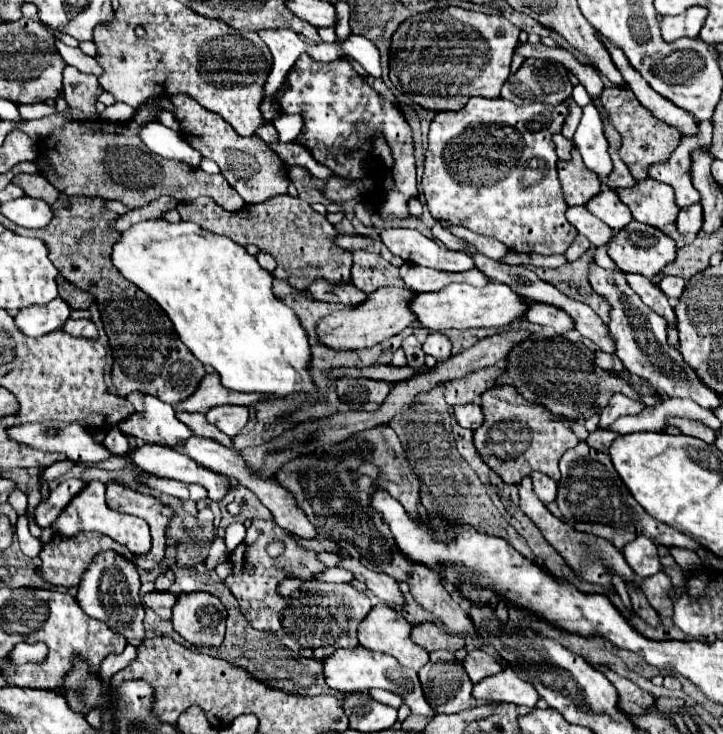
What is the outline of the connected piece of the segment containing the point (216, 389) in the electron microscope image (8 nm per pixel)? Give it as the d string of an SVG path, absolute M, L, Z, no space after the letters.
M216 372L206 374L200 382L200 386L196 388L196 392L192 396L188 396L184 402L180 402L180 406L176 406L178 412L206 412L212 406L220 406L220 404L240 404L240 406L248 406L250 402L260 400L262 394L248 394L248 392L234 392L228 390L220 384L220 378Z

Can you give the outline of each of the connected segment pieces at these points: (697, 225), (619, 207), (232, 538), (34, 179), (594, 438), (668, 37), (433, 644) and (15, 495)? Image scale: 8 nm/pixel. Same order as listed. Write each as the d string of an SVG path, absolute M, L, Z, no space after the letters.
M692 204L686 206L678 212L676 216L676 226L680 234L696 234L702 228L702 206L700 204Z
M602 190L600 194L596 194L586 204L586 208L604 224L608 224L614 232L622 230L628 222L632 222L632 214L628 206L624 206L624 202L620 202L620 198L612 194L612 190Z
M236 522L230 524L226 528L226 532L224 536L227 552L232 553L235 550L235 548L241 542L243 542L245 536L246 536L246 528L242 523Z
M42 172L36 174L16 174L16 178L12 180L16 186L20 186L28 196L32 198L42 198L48 204L54 204L56 198L60 196L60 190L56 190L48 178L44 178Z
M594 430L594 432L590 432L590 436L588 436L588 444L592 446L592 448L596 448L596 450L600 450L600 452L608 452L608 446L612 444L612 440L616 438L618 434L616 432L610 432L610 430Z
M694 6L678 16L662 16L660 18L660 30L662 38L666 42L674 42L678 38L696 38L706 18L706 10L700 6Z
M418 624L412 628L412 640L422 646L426 652L436 652L436 650L448 650L456 652L464 646L464 638L456 634L448 634L436 624Z
M18 488L12 490L12 494L10 494L10 498L8 498L8 502L10 502L12 508L18 512L18 516L24 516L24 514L26 514L26 510L28 510L28 502L26 502L26 500L28 500L26 494L20 492Z

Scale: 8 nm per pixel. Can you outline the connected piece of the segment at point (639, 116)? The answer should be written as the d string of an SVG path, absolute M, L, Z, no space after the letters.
M624 86L604 88L600 98L592 98L592 104L598 108L600 114L608 114L608 120L612 122L612 126L616 126L618 134L622 136L622 146L618 154L636 180L646 180L650 166L668 162L670 154L678 148L682 140L680 130L672 130L672 126L664 126L664 122L656 122L656 118L652 118L652 114L648 114L648 110L640 106L632 90Z

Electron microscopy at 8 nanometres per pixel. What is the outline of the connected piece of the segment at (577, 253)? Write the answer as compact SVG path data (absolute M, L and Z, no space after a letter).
M578 234L564 255L566 256L568 262L573 262L574 260L577 260L584 252L586 252L590 246L591 244L588 239L581 234Z

